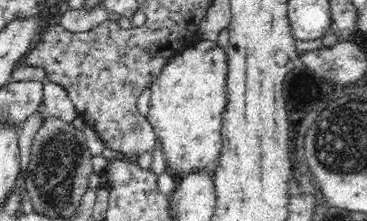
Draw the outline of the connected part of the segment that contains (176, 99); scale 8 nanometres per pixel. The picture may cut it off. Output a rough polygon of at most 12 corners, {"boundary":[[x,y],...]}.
{"boundary":[[200,40],[150,86],[168,168],[216,163],[226,50]]}

